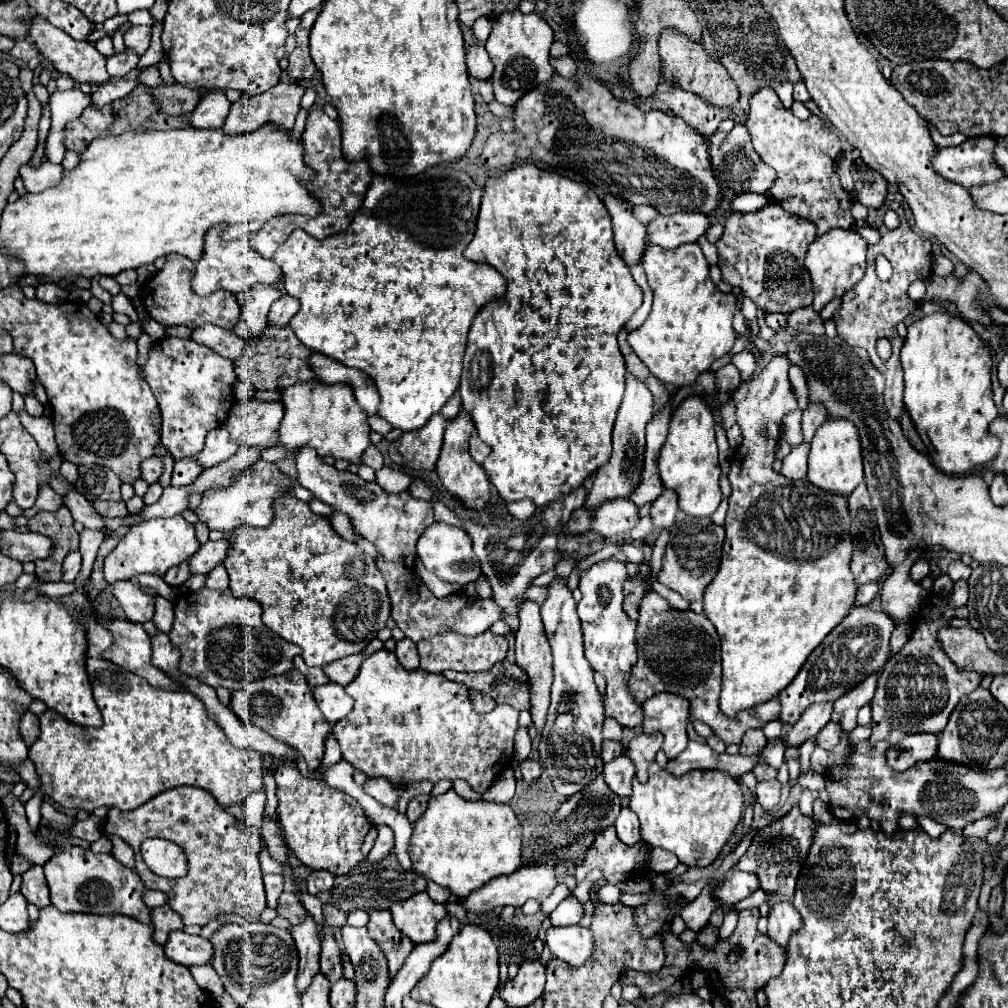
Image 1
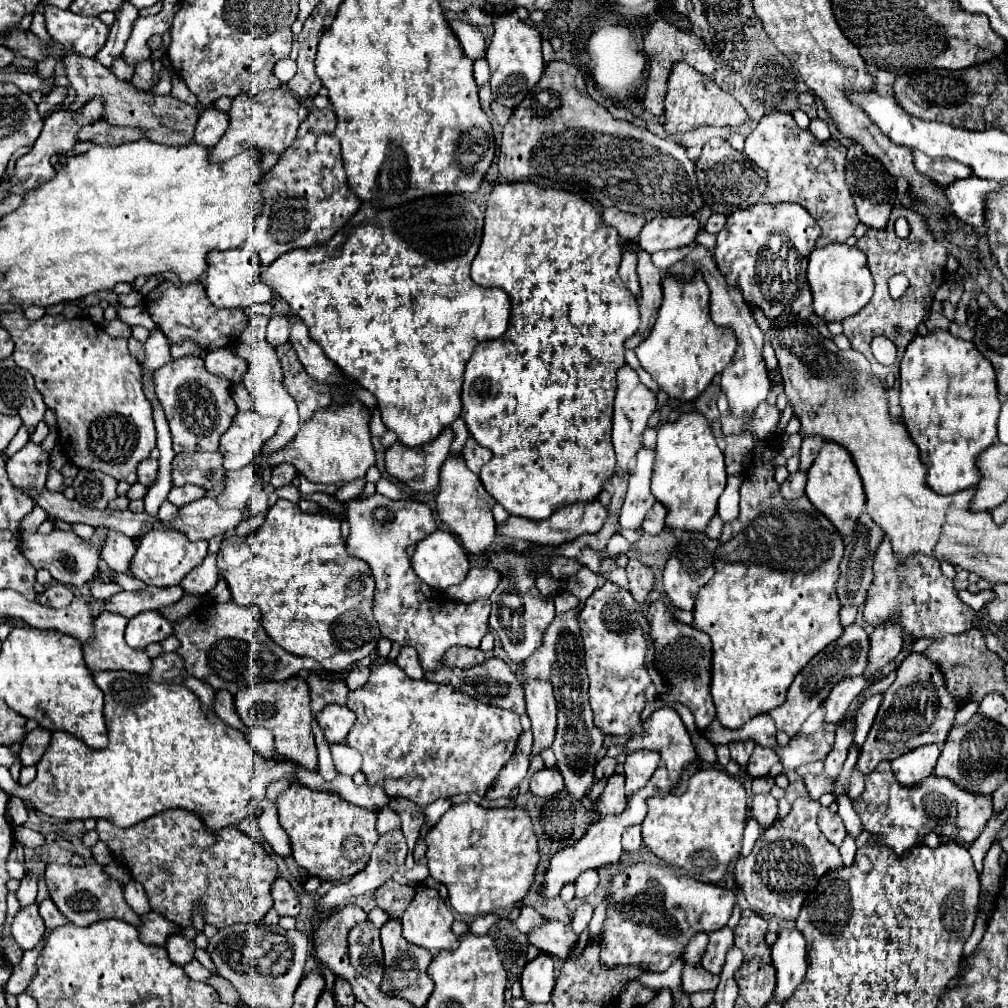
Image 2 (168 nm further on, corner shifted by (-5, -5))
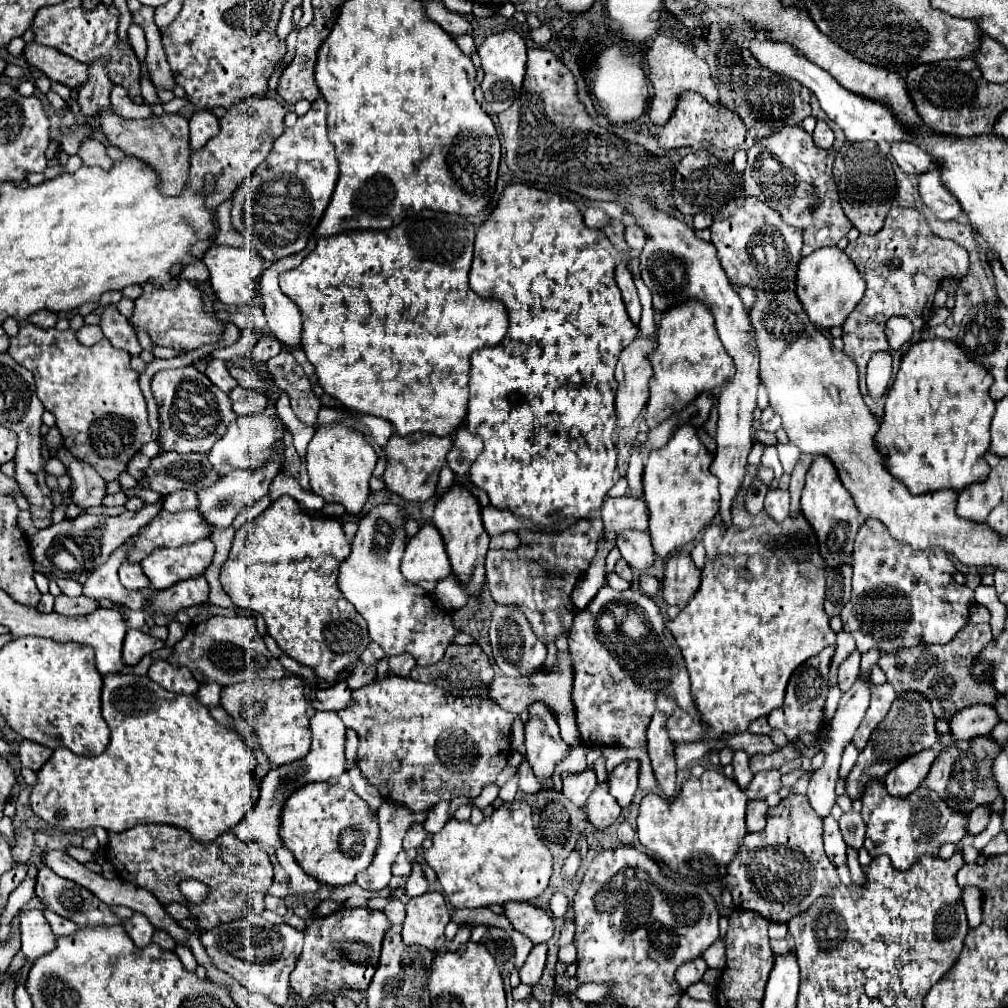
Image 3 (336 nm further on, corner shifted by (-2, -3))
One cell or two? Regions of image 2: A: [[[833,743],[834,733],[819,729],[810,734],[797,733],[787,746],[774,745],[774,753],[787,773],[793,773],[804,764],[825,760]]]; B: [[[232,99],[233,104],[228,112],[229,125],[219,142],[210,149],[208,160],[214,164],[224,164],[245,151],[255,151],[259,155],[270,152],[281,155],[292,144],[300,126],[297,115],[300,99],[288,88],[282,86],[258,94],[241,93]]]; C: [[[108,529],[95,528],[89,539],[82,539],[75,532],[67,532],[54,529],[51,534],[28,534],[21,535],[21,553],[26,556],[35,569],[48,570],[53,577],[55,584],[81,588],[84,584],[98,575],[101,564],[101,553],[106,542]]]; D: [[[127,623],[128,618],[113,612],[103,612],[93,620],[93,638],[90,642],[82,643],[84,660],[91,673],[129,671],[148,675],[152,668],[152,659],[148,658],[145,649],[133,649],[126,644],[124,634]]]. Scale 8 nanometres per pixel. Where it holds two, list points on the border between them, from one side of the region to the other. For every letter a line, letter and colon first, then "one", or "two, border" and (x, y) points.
A: one
B: one
C: one
D: one

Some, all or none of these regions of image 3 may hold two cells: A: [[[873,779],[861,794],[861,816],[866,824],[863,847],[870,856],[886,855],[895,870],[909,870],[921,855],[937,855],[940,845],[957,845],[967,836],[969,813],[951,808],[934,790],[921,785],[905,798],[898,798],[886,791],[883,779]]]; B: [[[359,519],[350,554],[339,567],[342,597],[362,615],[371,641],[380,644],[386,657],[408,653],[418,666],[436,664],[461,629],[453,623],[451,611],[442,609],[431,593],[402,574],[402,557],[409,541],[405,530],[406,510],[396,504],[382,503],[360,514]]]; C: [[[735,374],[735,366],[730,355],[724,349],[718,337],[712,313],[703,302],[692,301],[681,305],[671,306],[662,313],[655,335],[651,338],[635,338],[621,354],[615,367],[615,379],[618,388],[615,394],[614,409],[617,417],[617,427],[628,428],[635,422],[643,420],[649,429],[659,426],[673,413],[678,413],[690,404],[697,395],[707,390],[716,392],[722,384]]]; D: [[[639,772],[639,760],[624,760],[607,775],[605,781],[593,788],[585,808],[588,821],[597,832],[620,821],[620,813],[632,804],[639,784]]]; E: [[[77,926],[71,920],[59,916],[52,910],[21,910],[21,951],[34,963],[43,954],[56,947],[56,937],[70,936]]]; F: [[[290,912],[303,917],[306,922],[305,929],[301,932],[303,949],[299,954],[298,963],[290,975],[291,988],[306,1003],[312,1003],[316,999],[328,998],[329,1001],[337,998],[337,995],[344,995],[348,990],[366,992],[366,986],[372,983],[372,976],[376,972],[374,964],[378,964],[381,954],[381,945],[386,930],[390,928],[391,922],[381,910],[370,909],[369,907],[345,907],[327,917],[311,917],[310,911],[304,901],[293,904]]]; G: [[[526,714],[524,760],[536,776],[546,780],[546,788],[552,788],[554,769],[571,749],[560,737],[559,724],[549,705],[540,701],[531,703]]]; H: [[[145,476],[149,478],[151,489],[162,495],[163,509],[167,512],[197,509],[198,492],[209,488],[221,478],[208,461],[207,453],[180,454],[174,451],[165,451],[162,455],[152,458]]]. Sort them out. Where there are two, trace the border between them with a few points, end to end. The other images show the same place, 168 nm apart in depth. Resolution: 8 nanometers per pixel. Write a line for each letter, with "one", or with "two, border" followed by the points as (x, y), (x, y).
A: one
B: one
C: two, border (654, 336), (656, 345), (647, 357), (652, 374), (648, 380), (648, 397), (643, 415)
D: two, border (606, 780), (609, 793), (623, 809)
E: two, border (43, 911), (43, 916), (57, 936)
F: one
G: one
H: two, border (197, 493), (193, 489), (183, 488), (176, 489), (163, 497)

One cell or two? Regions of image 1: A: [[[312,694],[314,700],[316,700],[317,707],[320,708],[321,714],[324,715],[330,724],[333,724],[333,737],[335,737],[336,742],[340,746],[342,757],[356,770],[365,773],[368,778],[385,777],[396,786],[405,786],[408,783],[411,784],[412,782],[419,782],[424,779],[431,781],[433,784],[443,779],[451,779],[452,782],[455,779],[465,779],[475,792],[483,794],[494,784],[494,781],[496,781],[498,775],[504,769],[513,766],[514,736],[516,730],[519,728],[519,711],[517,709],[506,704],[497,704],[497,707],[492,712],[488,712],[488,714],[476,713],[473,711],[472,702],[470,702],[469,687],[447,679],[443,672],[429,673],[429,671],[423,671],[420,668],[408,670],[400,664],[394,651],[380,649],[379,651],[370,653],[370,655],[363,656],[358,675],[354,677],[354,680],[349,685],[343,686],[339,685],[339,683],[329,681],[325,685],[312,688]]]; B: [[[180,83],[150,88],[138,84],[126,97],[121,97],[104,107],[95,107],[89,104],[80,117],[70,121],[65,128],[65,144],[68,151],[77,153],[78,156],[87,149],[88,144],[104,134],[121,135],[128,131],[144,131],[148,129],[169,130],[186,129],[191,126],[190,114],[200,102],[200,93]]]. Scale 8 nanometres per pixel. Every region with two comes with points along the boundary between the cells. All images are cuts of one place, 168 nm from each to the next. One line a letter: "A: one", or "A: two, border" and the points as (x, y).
A: two, border (345, 686), (344, 689), (353, 700), (353, 705), (347, 715), (344, 715), (333, 724)
B: two, border (152, 88), (151, 93), (155, 102), (166, 113), (177, 115), (183, 112), (190, 112)

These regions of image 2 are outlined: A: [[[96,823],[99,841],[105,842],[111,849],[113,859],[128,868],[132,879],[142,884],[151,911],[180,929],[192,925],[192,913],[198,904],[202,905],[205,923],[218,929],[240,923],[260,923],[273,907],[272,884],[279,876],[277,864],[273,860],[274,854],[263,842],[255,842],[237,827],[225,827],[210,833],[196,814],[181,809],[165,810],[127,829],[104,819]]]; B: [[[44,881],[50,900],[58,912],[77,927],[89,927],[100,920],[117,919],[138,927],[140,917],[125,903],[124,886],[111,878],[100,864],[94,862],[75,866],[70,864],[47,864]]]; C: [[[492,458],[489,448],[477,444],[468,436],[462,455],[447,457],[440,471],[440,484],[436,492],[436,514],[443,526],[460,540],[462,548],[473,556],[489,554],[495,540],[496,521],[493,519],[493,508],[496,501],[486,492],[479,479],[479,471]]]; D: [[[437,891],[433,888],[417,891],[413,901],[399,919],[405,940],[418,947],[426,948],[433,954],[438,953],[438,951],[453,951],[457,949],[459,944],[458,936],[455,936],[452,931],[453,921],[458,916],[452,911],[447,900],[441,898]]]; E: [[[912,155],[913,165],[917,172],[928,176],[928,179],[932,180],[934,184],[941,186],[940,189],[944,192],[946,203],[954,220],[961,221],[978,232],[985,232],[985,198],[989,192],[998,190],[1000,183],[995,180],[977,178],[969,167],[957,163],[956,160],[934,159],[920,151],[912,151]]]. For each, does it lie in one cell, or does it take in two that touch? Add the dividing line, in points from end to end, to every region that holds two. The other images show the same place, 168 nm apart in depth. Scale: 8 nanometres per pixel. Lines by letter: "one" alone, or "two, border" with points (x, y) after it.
A: one
B: one
C: two, border (462, 455), (461, 457), (465, 465), (477, 474)
D: one
E: two, border (974, 175), (954, 179), (941, 188)

